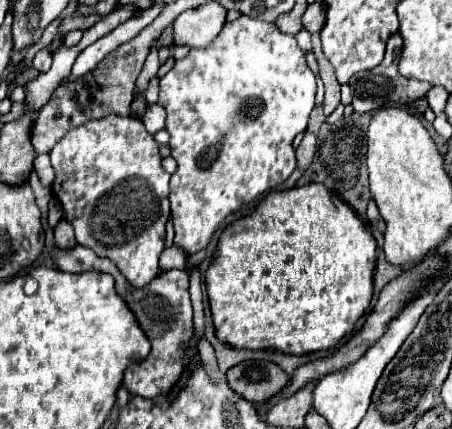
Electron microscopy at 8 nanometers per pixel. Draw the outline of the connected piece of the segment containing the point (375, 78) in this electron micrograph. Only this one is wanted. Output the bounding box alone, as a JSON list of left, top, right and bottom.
[349,34,429,112]

